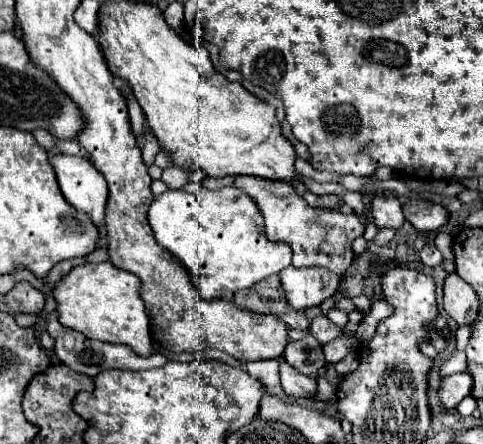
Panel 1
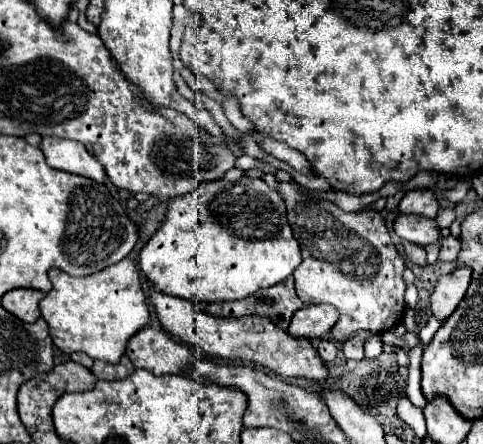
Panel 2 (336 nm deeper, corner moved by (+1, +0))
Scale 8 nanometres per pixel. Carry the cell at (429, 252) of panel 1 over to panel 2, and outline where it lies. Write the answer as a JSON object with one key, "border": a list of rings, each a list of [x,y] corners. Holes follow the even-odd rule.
{"border":[[[452,234],[444,236],[442,242],[440,242],[440,256],[438,256],[438,260],[442,260],[442,262],[454,262],[456,256],[458,256],[458,252],[460,252],[460,246],[462,246],[460,238],[454,238]]]}

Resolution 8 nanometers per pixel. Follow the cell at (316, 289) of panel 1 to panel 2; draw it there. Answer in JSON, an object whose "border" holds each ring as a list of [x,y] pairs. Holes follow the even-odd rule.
{"border":[[[330,304],[304,306],[298,312],[294,312],[294,318],[288,326],[288,334],[302,338],[320,338],[332,330],[336,320],[338,310],[334,310],[334,306]]]}

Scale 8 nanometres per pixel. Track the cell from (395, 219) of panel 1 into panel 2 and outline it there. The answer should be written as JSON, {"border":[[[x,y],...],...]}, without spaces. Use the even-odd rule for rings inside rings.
{"border":[[[398,214],[392,222],[394,232],[408,242],[426,246],[426,244],[434,244],[440,240],[440,230],[436,226],[434,220],[416,216],[416,214]]]}

